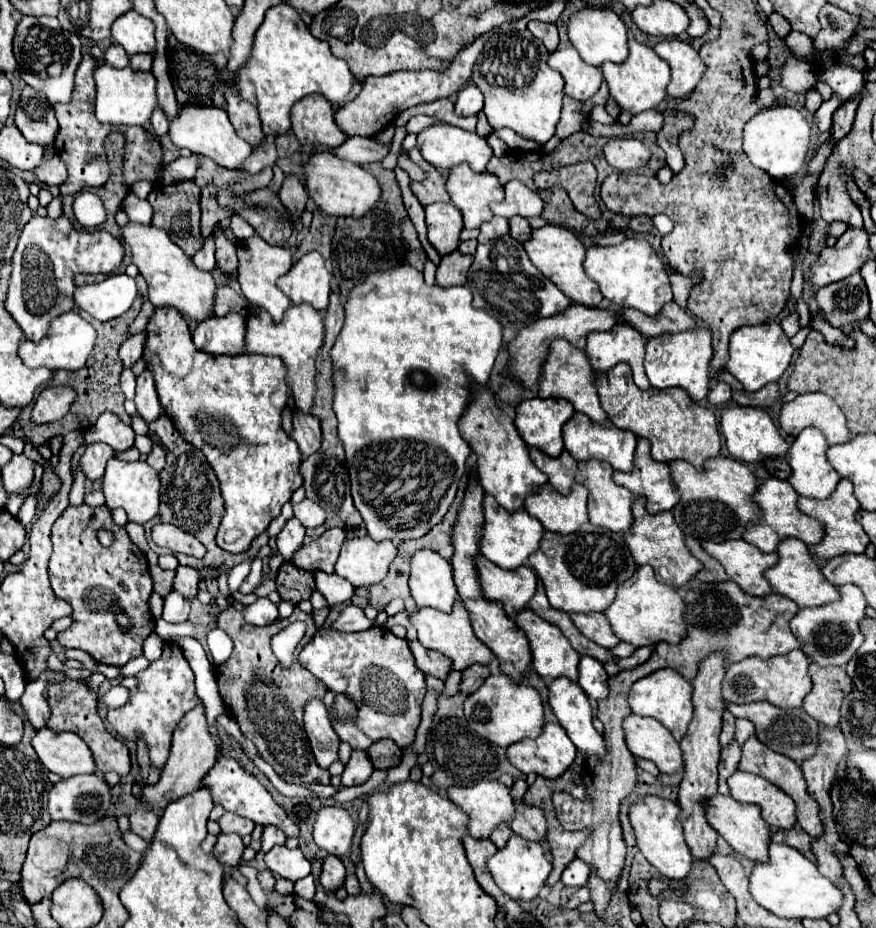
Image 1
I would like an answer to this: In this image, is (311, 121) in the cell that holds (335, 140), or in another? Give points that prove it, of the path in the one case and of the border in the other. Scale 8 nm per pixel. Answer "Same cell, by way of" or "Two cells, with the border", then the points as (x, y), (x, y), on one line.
Same cell, by way of (319, 133)

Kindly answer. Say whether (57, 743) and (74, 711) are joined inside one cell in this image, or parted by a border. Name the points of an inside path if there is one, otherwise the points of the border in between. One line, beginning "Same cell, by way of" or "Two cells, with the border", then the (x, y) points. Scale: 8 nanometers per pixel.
Two cells, with the border (46, 727), (57, 734), (65, 731), (78, 734), (92, 751), (98, 772)

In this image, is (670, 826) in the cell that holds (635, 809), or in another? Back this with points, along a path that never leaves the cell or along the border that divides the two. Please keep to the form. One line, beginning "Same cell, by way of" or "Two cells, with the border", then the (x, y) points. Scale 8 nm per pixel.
Same cell, by way of (662, 826)

